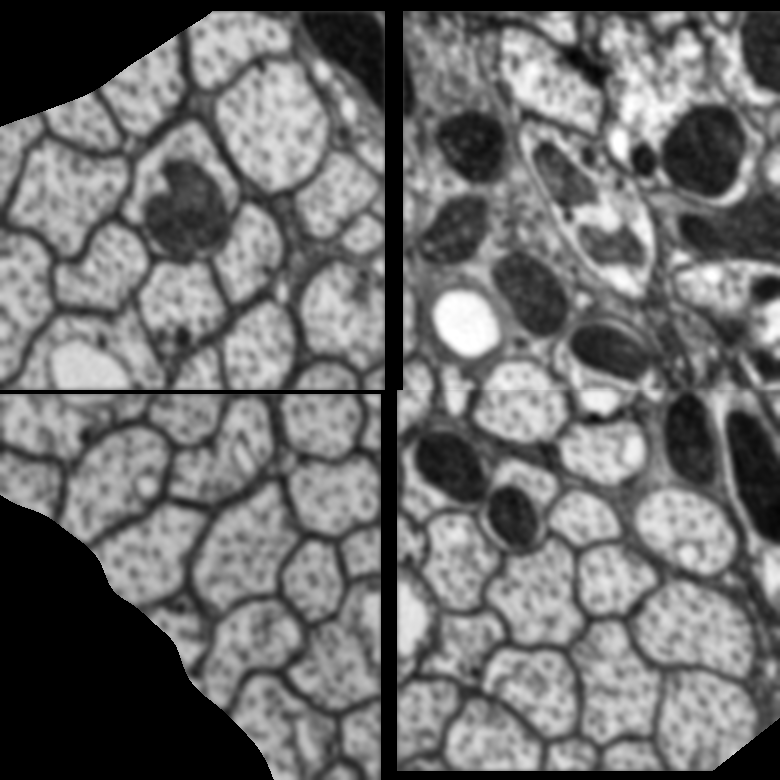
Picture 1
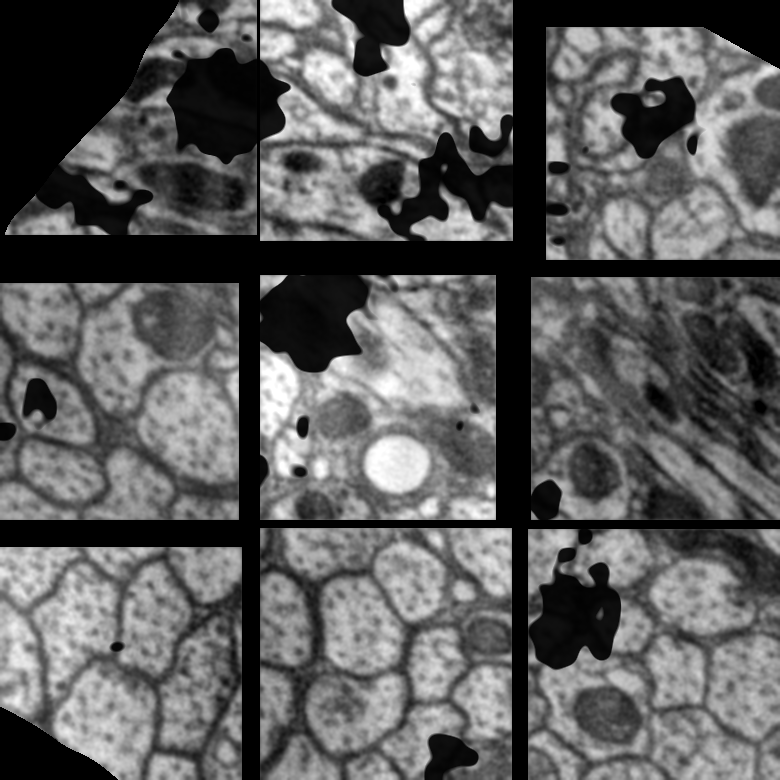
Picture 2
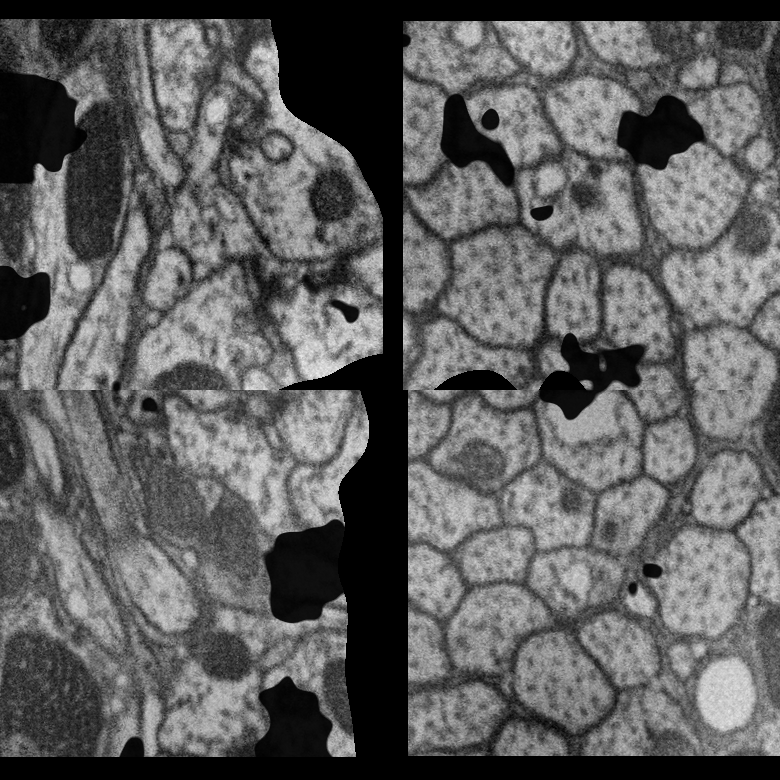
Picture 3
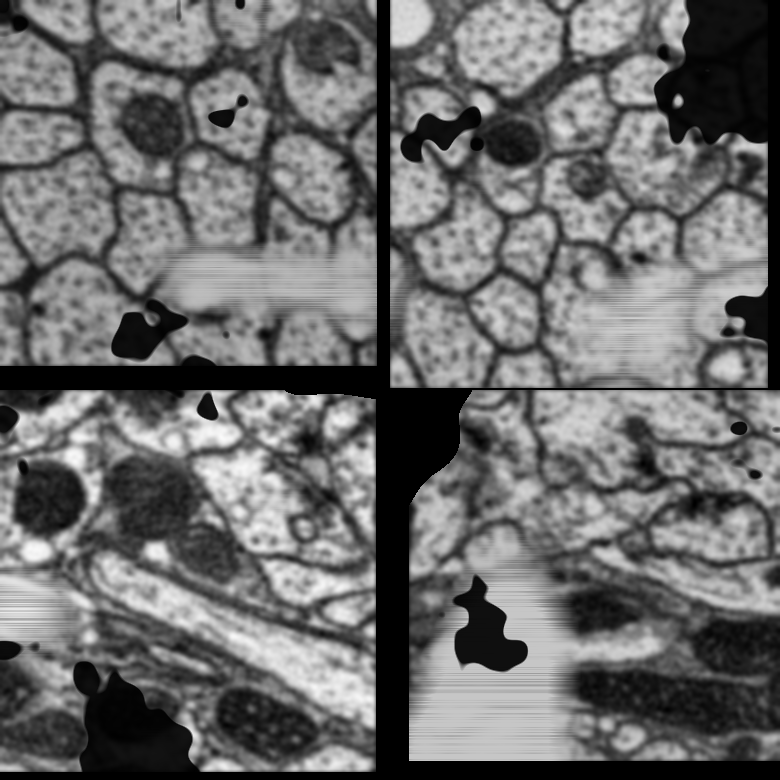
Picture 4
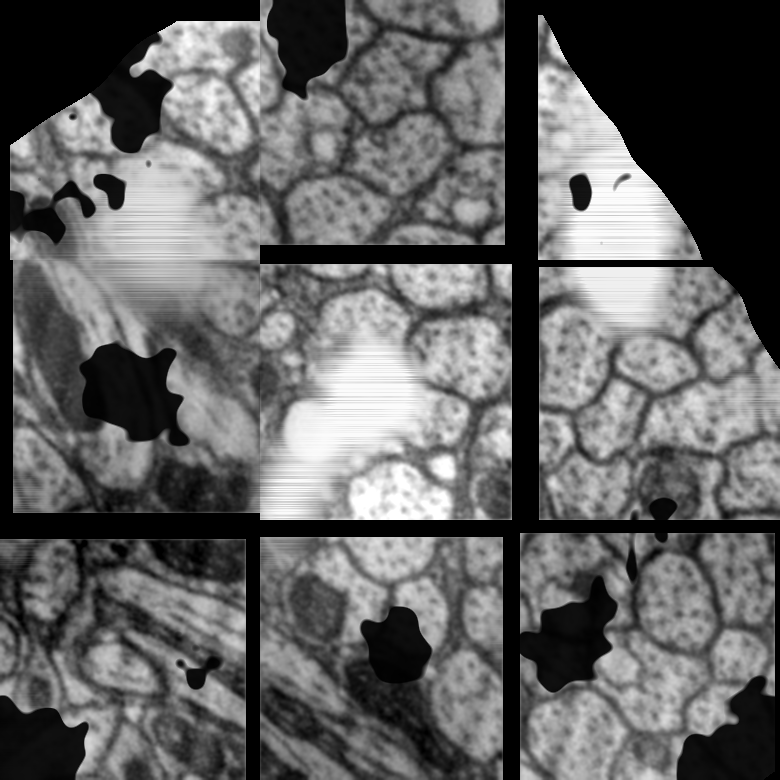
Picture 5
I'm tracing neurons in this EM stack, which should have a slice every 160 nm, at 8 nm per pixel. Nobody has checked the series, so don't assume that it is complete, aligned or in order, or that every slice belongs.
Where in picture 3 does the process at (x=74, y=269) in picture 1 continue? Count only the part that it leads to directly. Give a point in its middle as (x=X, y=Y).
(x=471, y=191)

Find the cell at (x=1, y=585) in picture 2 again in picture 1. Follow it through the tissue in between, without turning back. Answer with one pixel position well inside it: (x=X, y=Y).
(x=61, y=201)

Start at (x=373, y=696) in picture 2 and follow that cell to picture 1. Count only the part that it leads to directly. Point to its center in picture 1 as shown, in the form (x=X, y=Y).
(x=330, y=501)

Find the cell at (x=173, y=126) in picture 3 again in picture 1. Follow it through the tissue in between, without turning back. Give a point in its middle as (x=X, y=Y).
(x=556, y=84)

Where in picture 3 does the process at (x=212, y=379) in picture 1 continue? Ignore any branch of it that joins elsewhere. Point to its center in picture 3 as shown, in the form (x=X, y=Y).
(x=427, y=51)

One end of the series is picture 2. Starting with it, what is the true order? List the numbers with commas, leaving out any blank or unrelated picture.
2, 5, 3, 4, 1

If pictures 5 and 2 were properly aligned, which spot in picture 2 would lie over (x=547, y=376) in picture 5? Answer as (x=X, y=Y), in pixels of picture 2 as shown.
(x=383, y=672)

